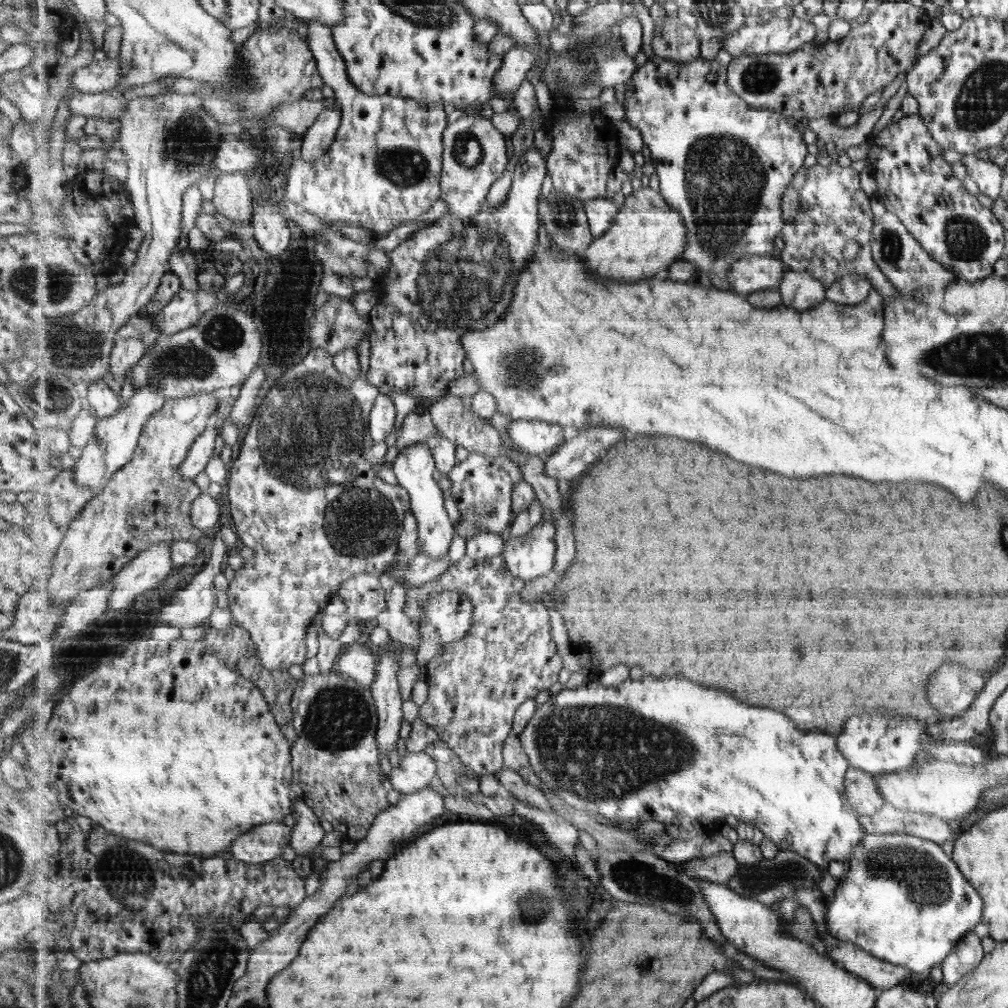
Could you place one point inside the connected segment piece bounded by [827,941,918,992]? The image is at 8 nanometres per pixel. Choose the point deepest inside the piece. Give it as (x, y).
(881, 975)

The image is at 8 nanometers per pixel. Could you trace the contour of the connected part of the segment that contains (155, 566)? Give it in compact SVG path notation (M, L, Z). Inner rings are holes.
M157 543L145 549L143 553L137 555L128 565L125 565L120 573L112 576L114 589L108 600L108 608L111 610L123 610L135 604L137 596L153 590L155 586L159 586L169 574L172 574L175 566L172 561L173 543Z

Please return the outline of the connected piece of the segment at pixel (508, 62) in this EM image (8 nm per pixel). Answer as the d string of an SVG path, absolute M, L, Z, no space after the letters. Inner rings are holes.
M513 48L505 57L503 68L496 74L496 92L515 92L537 66L537 55L527 49Z

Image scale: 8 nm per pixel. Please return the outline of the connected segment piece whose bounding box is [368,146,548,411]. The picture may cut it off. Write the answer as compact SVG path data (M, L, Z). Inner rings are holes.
M529 147L527 151L520 155L514 170L514 178L512 179L511 188L508 192L508 197L503 204L498 207L489 207L489 205L483 206L472 220L465 220L457 218L455 215L443 214L443 216L437 220L431 220L429 218L429 224L425 228L419 229L417 232L413 232L412 236L403 241L400 245L397 245L392 251L388 252L391 266L385 274L375 281L373 290L379 293L379 301L369 312L370 323L372 324L372 331L370 332L370 344L371 355L369 358L370 366L368 370L369 382L375 386L379 386L381 394L390 395L391 393L403 393L403 390L407 393L411 393L413 396L419 396L419 399L423 399L425 403L429 403L429 407L420 407L425 411L433 409L437 405L440 405L443 398L447 398L447 390L449 390L449 382L453 380L459 380L465 376L465 358L468 358L468 354L464 348L462 337L465 333L475 332L476 330L485 330L494 324L497 324L501 320L503 314L507 314L511 302L513 302L513 292L515 292L515 286L517 286L517 280L519 276L523 274L525 266L530 263L530 260L534 257L536 249L539 246L537 238L539 238L539 214L543 211L541 201L541 188L543 188L543 180L547 176L548 163L543 154L538 152L535 147Z

